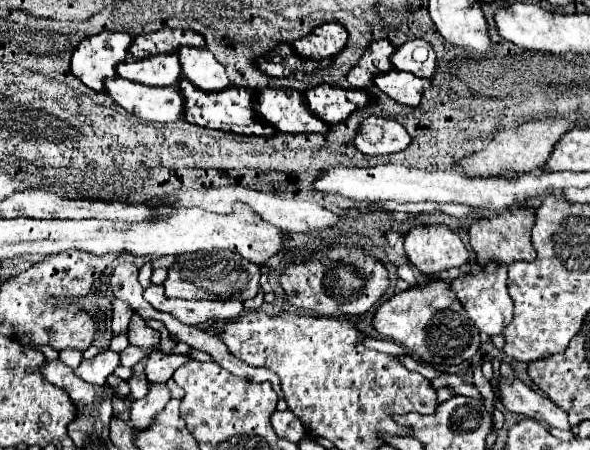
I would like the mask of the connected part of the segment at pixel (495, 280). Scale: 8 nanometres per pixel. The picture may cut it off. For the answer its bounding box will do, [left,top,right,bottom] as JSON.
[450,262,512,336]

